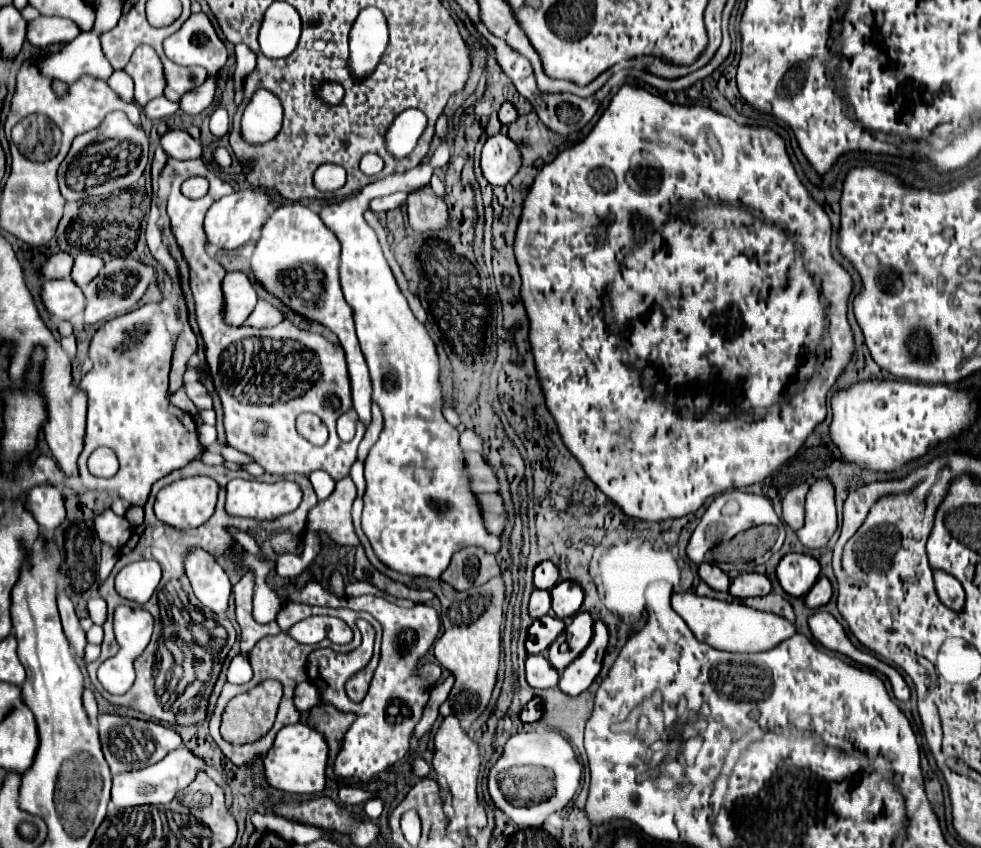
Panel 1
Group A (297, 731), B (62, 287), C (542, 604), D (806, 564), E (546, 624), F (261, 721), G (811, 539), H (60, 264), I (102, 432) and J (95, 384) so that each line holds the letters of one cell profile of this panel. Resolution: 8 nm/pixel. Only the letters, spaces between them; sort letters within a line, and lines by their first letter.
A
B
C
D
E
F
G
H
I J

